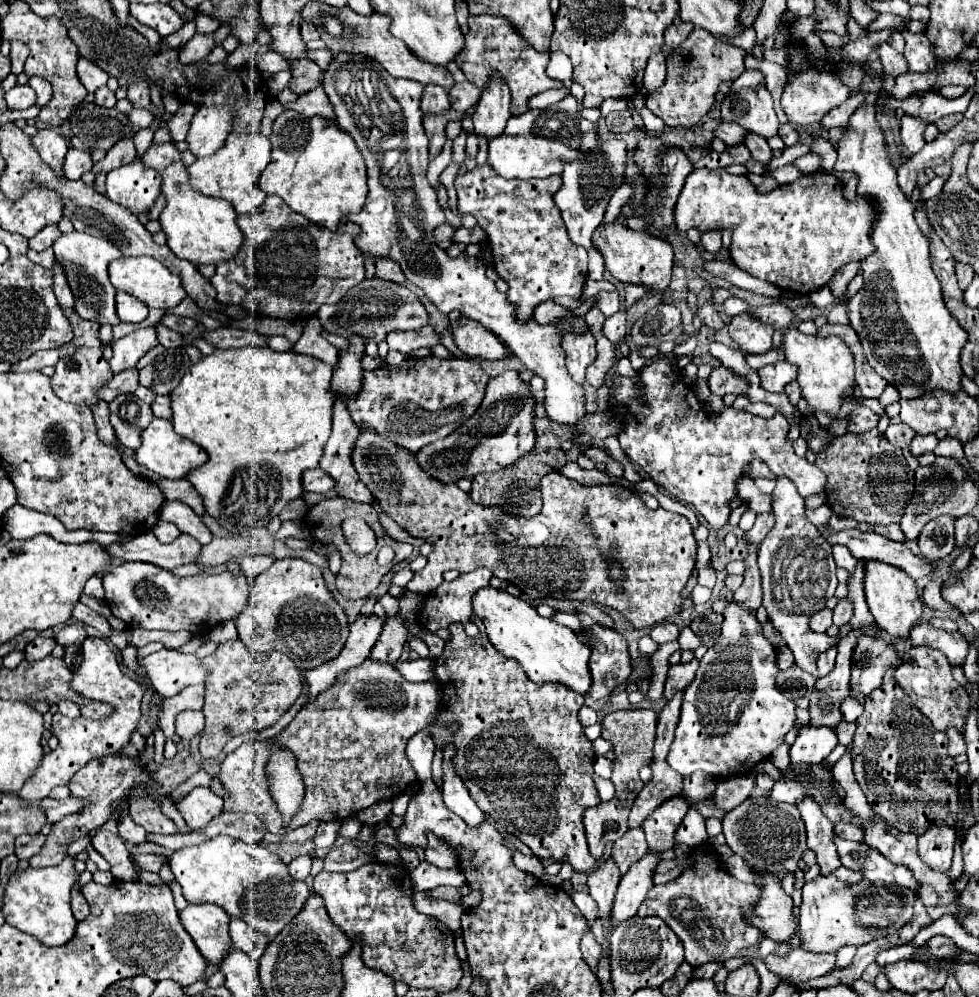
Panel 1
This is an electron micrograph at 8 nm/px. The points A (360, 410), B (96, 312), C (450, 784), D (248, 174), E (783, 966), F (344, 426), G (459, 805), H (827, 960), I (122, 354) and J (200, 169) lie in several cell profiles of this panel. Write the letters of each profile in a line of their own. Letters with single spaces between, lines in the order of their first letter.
A
B
C G
D J
E H
F
I

